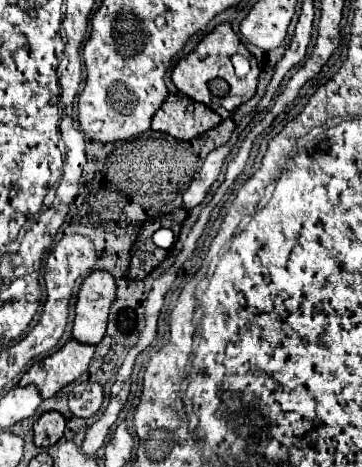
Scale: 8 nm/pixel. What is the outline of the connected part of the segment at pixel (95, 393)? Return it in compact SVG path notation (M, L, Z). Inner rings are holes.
M84 381L74 385L72 393L68 395L70 401L70 411L76 417L92 417L100 409L104 401L104 389L100 383L94 381Z

